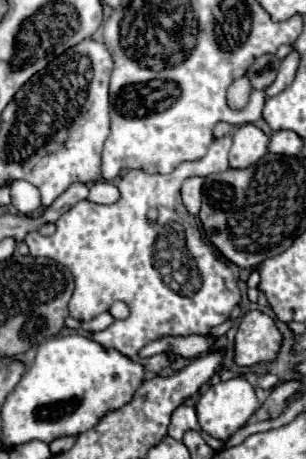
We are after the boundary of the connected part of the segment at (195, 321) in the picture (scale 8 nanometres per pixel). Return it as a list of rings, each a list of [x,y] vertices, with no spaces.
[[[229,135],[217,137],[217,139],[213,139],[213,143],[211,143],[211,147],[209,147],[209,153],[207,153],[203,159],[191,161],[191,163],[183,163],[183,165],[179,165],[179,167],[177,167],[173,173],[169,173],[169,175],[149,175],[149,173],[145,173],[145,171],[141,171],[141,169],[129,169],[129,171],[127,171],[125,175],[121,175],[119,181],[117,181],[119,191],[121,191],[121,199],[119,199],[117,203],[113,203],[113,205],[97,205],[97,203],[91,203],[91,201],[83,199],[83,201],[79,201],[77,205],[73,205],[69,211],[65,211],[65,213],[57,219],[57,231],[55,231],[51,237],[43,237],[43,235],[39,235],[37,231],[27,233],[25,243],[29,245],[31,255],[35,255],[35,257],[51,257],[53,261],[59,261],[61,265],[65,265],[67,269],[71,269],[71,275],[73,275],[73,279],[75,279],[75,291],[73,291],[73,297],[71,297],[71,301],[69,301],[69,315],[71,315],[73,319],[77,319],[77,321],[91,321],[91,319],[95,319],[99,313],[107,311],[113,301],[123,301],[123,303],[127,303],[127,307],[129,307],[129,311],[131,311],[127,319],[115,321],[115,323],[109,325],[107,329],[97,331],[97,333],[91,333],[91,337],[93,337],[97,343],[101,343],[103,347],[113,347],[113,349],[125,353],[127,357],[137,357],[137,353],[139,353],[147,343],[151,343],[151,341],[155,341],[155,339],[159,339],[159,337],[163,337],[163,335],[209,333],[213,327],[217,327],[217,325],[221,325],[223,321],[227,321],[231,309],[233,309],[235,305],[239,305],[241,293],[239,293],[237,281],[235,281],[235,277],[233,277],[229,265],[215,253],[215,249],[213,249],[209,243],[203,241],[201,231],[199,231],[199,221],[185,209],[185,205],[181,203],[181,195],[179,195],[181,183],[183,183],[187,177],[193,177],[193,175],[197,175],[197,177],[207,177],[207,175],[211,175],[211,173],[227,171],[227,169],[229,169],[229,163],[227,163],[229,147],[231,147],[231,137],[229,137]]]

